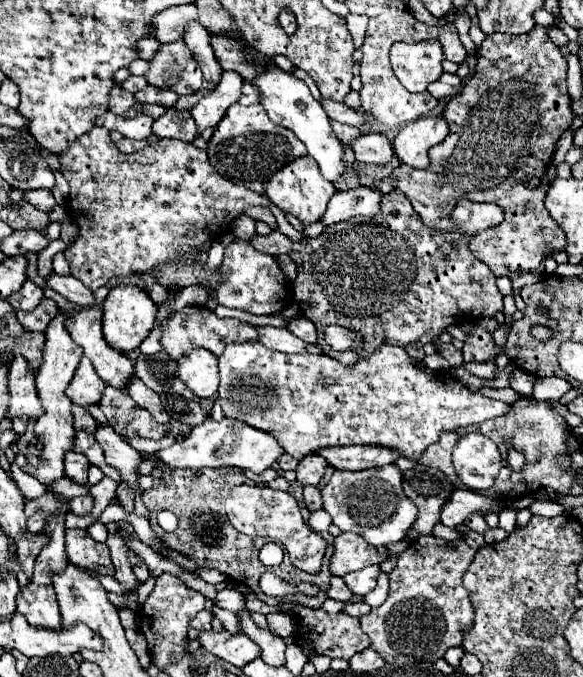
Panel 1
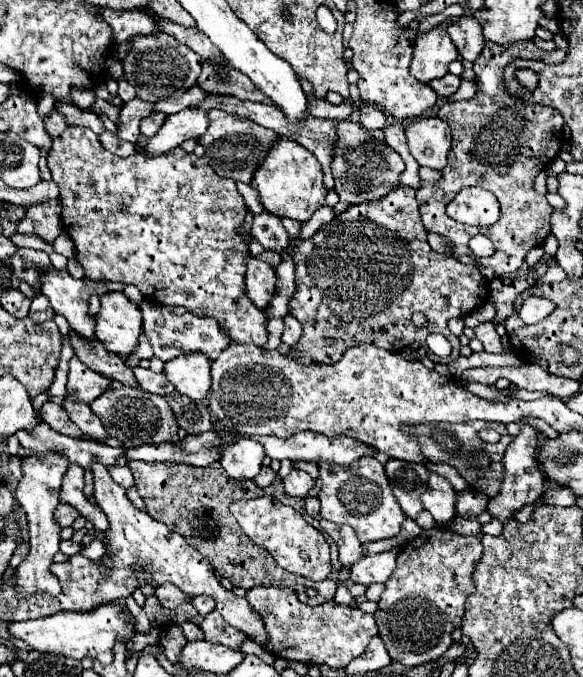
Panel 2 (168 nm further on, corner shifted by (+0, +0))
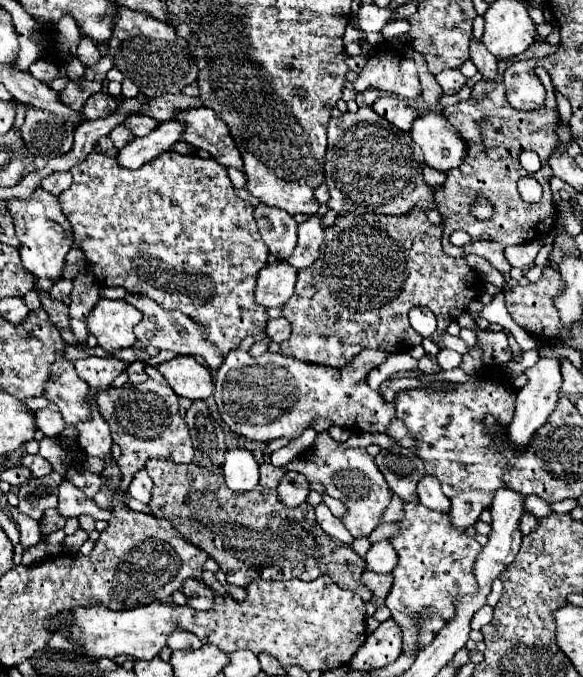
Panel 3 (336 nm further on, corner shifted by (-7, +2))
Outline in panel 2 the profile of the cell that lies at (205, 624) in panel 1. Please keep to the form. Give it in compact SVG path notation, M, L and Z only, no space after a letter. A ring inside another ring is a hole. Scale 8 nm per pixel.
M184 622L180 628L182 628L184 638L186 638L188 642L192 642L192 640L202 640L202 638L204 638L202 630L200 630L198 624L194 624L194 622Z

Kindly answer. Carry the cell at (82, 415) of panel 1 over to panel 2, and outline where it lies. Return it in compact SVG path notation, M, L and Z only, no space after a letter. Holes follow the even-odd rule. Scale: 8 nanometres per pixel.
M44 402L42 408L40 408L40 416L42 416L42 422L46 422L52 430L56 430L60 434L66 434L66 436L72 436L72 438L82 436L78 426L68 418L64 408L56 402Z

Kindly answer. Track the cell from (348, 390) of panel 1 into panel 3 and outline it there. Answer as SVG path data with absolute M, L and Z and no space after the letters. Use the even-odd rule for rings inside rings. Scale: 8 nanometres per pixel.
M365 348L347 366L329 368L273 352L251 356L231 350L215 372L215 402L225 424L249 440L295 440L317 418L327 418L349 432L385 432L395 418L395 398L387 402L379 390L367 384L369 372L385 360L387 352Z

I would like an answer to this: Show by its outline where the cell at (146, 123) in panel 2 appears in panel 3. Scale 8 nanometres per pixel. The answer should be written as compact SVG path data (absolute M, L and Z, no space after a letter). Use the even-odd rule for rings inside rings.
M133 114L133 116L129 116L127 120L125 120L125 126L127 128L133 128L133 132L135 132L135 136L145 136L145 134L149 134L153 128L157 128L157 120L155 118L151 118L151 116L145 116L145 114Z

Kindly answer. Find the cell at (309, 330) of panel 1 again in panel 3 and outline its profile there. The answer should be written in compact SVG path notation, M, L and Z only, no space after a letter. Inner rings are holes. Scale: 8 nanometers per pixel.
M285 318L269 320L265 332L271 336L273 342L285 342L285 340L289 340L289 336L291 336L291 324L289 324L289 320L285 320Z

